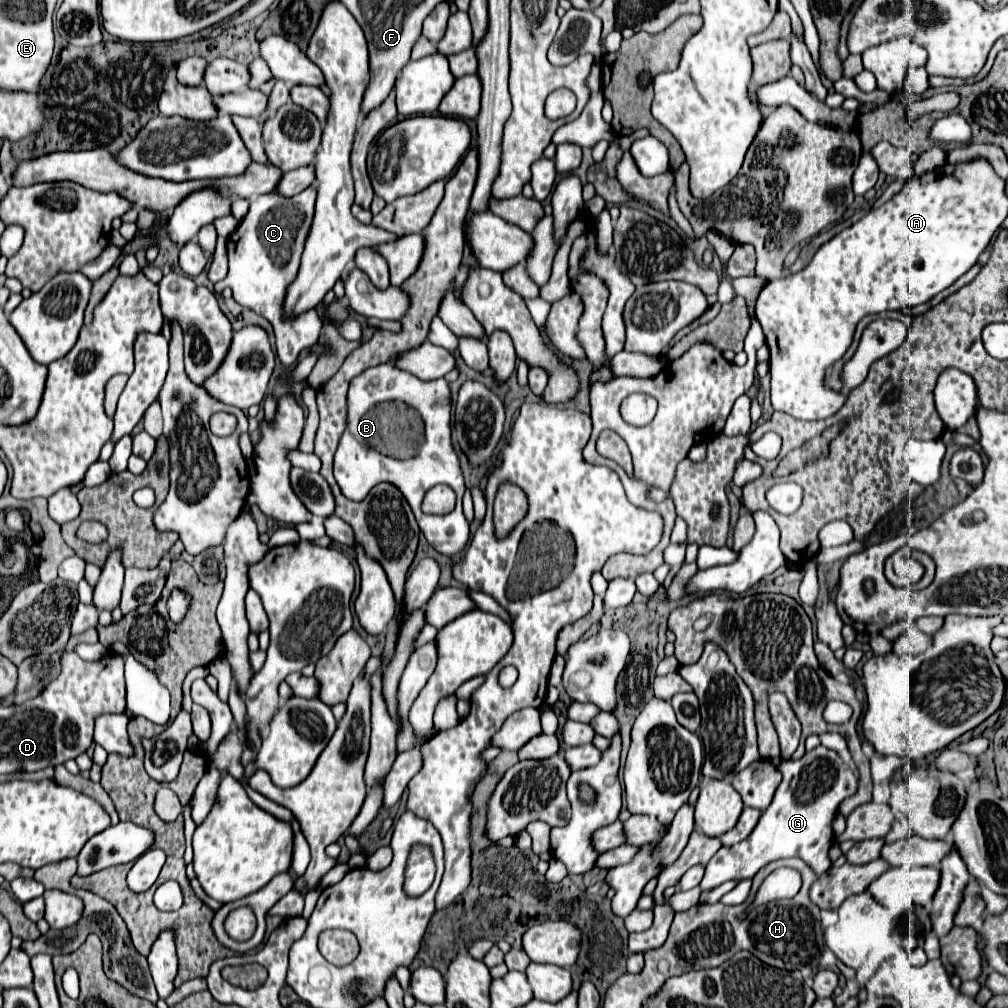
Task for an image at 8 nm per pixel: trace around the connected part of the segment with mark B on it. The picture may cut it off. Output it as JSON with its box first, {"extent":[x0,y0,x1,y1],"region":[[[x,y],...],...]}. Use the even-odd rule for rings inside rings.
{"extent":[334,365,470,555],"region":[[[394,365],[370,367],[350,381],[346,429],[340,437],[340,443],[338,443],[338,449],[334,455],[334,479],[346,499],[362,501],[374,485],[378,485],[378,483],[394,485],[410,503],[412,513],[420,525],[420,531],[424,533],[428,543],[444,555],[460,553],[470,539],[468,521],[462,513],[464,477],[462,477],[462,469],[460,469],[460,459],[452,447],[450,409],[452,409],[452,397],[450,397],[448,383],[444,379],[420,381],[414,375],[410,375],[408,371],[400,371]],[[438,483],[448,483],[456,491],[456,495],[458,495],[456,509],[448,515],[424,515],[420,509],[422,499],[424,499],[426,491]]]}

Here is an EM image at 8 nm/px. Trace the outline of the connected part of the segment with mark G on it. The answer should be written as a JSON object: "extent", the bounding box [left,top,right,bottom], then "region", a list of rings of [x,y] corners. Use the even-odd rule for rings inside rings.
{"extent":[700,747,858,891],"region":[[[826,747],[806,751],[798,761],[782,761],[778,769],[782,771],[782,781],[770,807],[762,813],[758,825],[754,827],[754,833],[738,845],[718,849],[706,865],[704,879],[700,881],[702,891],[714,889],[730,879],[752,879],[766,863],[782,857],[800,857],[816,875],[830,869],[832,863],[828,859],[828,849],[834,839],[830,823],[838,811],[838,805],[856,793],[858,777],[844,765],[838,753]]]}

